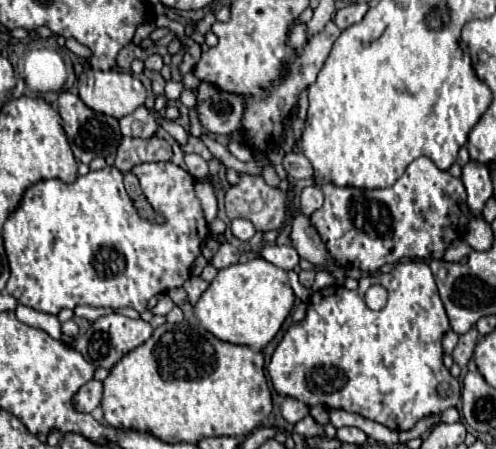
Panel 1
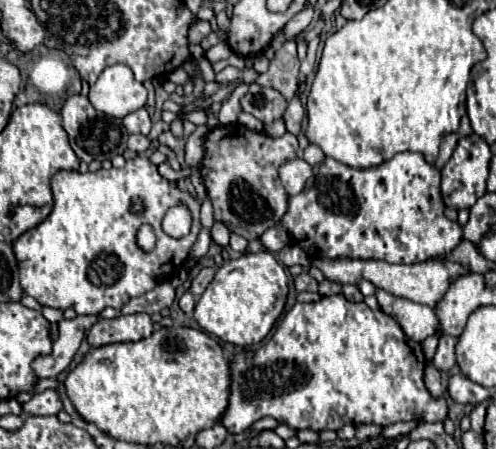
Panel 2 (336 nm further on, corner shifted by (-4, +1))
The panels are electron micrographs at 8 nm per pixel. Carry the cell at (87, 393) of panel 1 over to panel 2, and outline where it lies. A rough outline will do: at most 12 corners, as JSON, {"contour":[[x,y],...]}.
{"contour":[[56,390],[34,394],[28,416],[56,416],[64,406]]}

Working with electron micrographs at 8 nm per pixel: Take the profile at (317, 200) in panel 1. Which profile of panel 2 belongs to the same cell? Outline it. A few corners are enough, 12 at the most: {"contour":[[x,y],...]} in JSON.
{"contour":[[294,158],[280,168],[280,180],[288,196],[300,194],[312,166]]}

